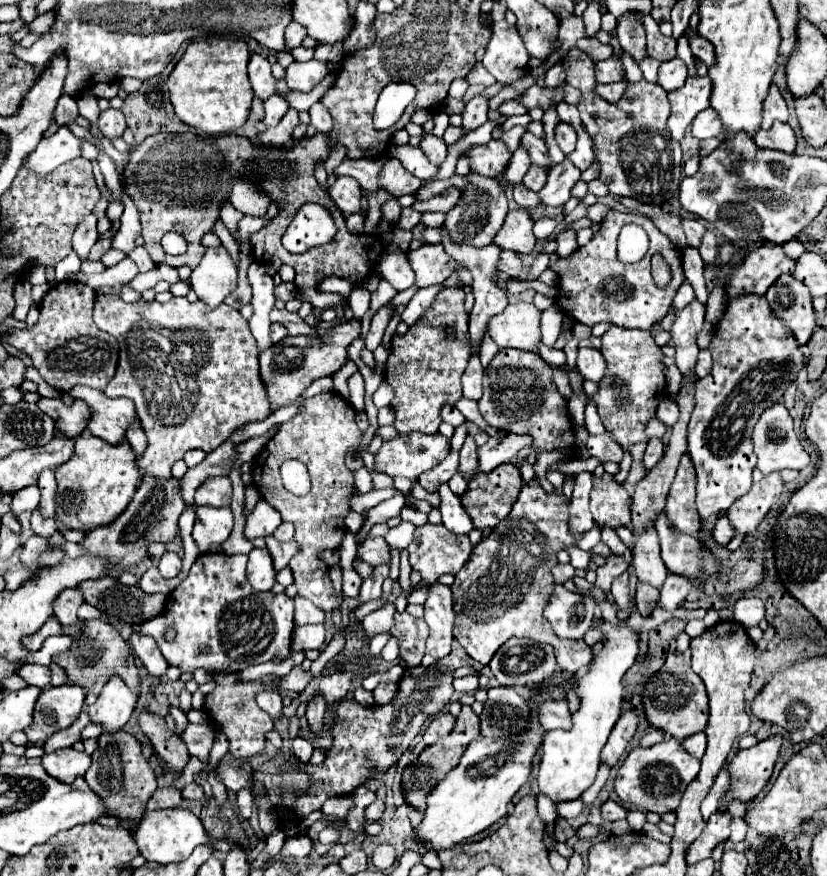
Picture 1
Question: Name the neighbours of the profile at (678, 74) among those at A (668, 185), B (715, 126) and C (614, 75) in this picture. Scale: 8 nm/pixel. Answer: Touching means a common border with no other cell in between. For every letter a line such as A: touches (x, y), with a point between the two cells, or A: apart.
A: touches (661, 87)
B: apart
C: apart

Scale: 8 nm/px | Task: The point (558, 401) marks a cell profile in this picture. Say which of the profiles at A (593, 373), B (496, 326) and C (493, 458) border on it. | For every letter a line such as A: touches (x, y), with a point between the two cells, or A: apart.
A: apart
B: touches (519, 348)
C: touches (520, 433)

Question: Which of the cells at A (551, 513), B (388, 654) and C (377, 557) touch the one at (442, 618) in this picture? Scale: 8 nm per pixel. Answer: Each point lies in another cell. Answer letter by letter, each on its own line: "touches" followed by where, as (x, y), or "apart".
A: touches (455, 611)
B: apart
C: apart

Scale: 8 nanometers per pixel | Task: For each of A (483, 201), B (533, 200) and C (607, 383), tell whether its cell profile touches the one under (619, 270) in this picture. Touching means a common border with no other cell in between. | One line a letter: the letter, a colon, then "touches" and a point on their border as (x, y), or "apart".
A: apart
B: apart
C: touches (630, 328)

